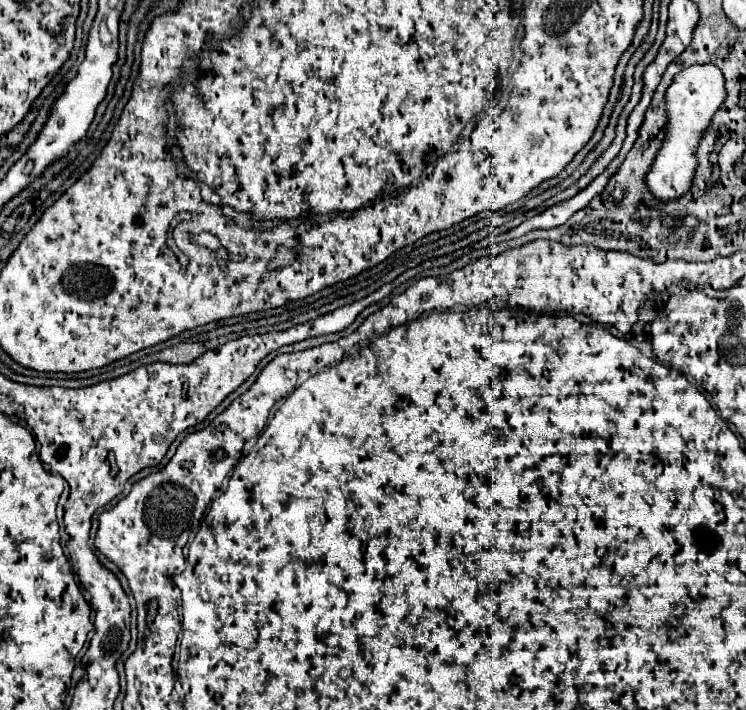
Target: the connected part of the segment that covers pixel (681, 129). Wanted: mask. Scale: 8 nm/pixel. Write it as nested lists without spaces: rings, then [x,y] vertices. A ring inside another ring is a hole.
[[[690,66],[684,68],[672,82],[666,92],[666,111],[668,122],[666,125],[666,140],[652,164],[652,172],[648,172],[648,188],[660,200],[678,198],[684,194],[692,184],[692,174],[696,168],[696,148],[700,140],[702,128],[708,128],[714,112],[726,98],[724,90],[724,76],[714,66]]]

